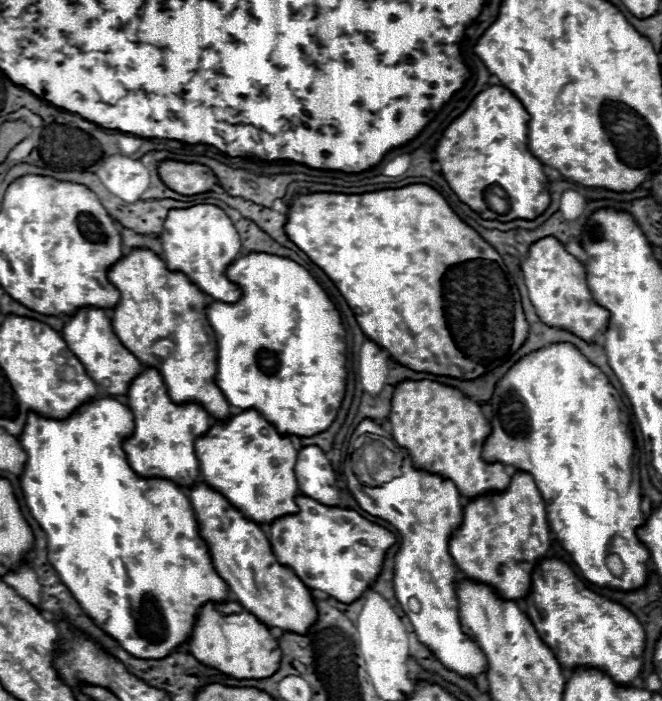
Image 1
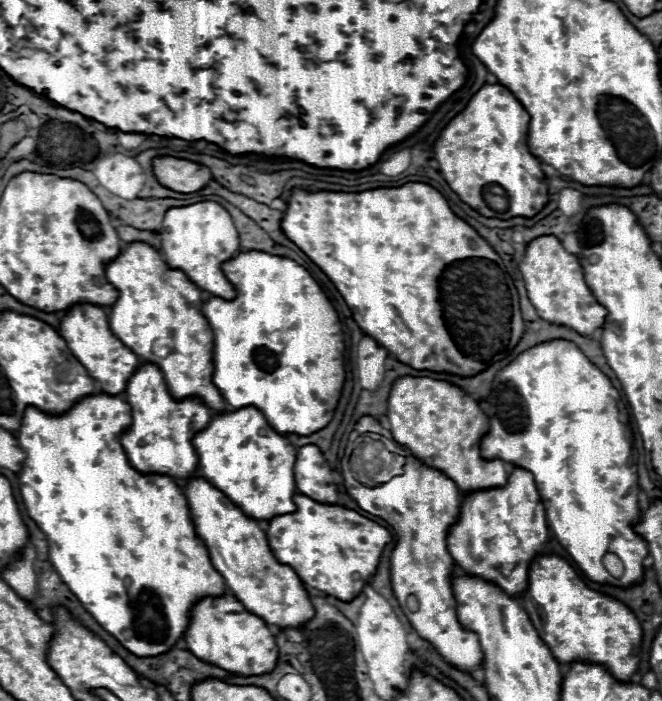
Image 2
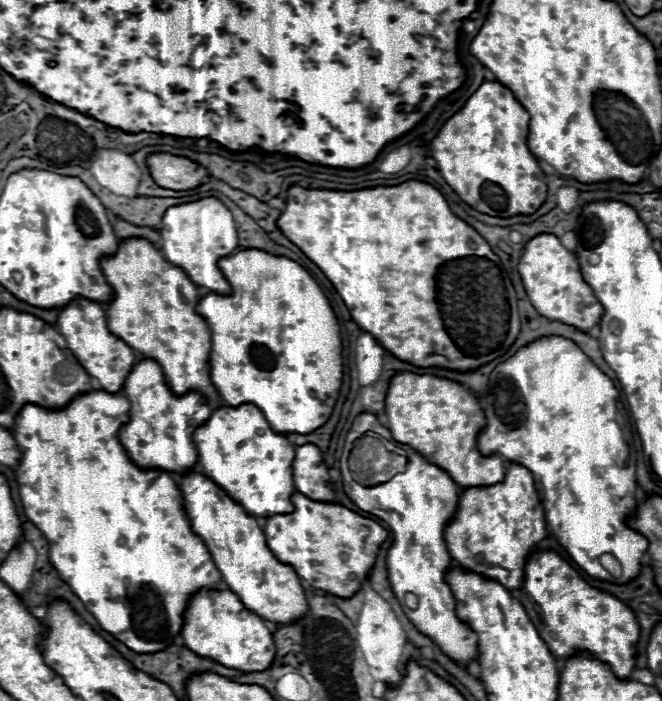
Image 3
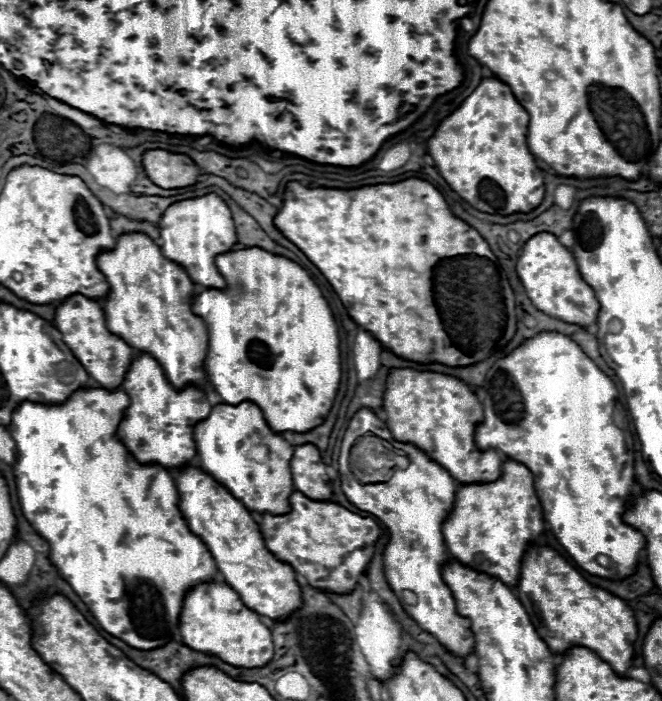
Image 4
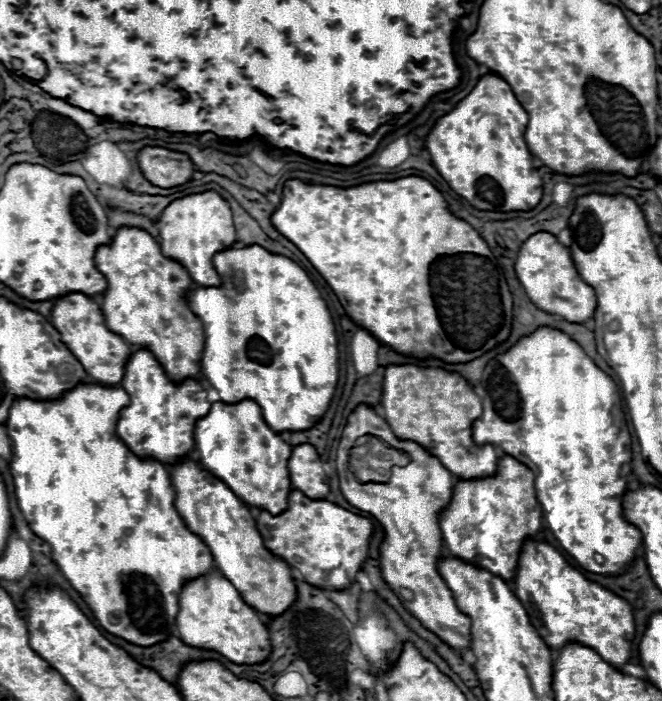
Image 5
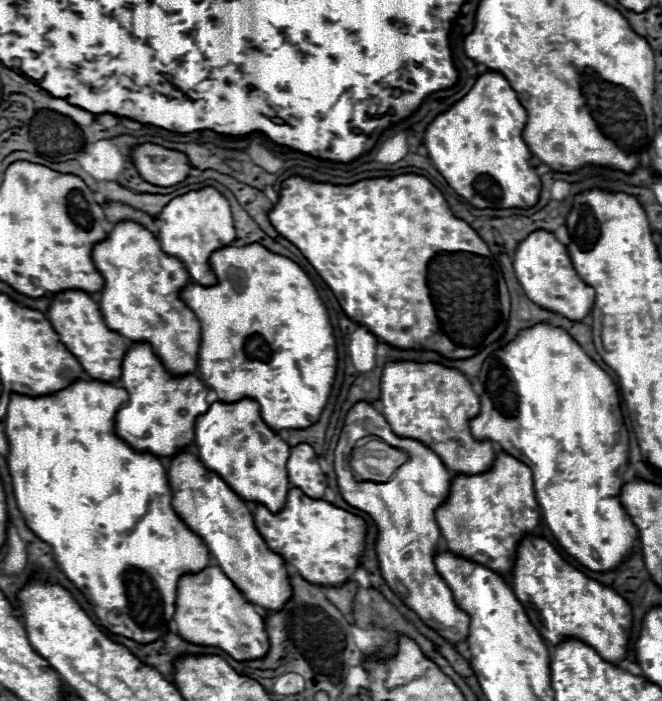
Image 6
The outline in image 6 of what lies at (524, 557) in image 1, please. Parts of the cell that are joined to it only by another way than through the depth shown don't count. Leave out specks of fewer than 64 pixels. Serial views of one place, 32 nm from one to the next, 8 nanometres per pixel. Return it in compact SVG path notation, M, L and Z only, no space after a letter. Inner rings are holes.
M498 452L494 460L494 468L490 472L480 476L462 476L462 474L454 476L446 504L442 504L436 510L436 522L452 554L474 560L496 574L510 576L522 536L534 532L534 528L540 522L540 508L536 508L536 494L532 492L532 470L526 464L520 464L520 460L516 460L514 456L506 452Z

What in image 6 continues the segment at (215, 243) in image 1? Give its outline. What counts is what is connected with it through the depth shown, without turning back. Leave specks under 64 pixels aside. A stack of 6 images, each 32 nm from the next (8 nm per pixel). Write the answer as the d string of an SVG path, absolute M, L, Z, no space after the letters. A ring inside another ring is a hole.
M202 188L196 192L188 192L170 200L160 212L160 230L158 240L168 256L176 256L188 270L190 278L202 286L212 286L218 282L212 266L210 254L224 246L230 246L236 240L236 230L232 222L232 212L228 200L214 188Z

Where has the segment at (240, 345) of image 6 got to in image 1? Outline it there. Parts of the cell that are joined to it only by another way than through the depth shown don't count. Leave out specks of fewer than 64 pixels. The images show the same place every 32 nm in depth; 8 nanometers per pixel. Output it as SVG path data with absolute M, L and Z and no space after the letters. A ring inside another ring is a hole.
M252 252L230 264L226 274L242 288L242 298L236 304L214 300L206 308L208 322L218 342L216 384L224 398L234 408L254 408L274 424L280 434L302 438L328 430L342 406L348 380L346 330L342 326L340 312L314 276L288 258Z

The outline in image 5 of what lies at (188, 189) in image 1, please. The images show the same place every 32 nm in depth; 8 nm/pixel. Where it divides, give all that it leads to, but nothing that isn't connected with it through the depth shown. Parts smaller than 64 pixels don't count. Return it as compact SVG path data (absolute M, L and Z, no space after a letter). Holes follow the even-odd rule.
M142 148L138 154L138 164L146 180L160 188L182 186L192 180L198 170L192 160L182 152L172 152L166 148Z

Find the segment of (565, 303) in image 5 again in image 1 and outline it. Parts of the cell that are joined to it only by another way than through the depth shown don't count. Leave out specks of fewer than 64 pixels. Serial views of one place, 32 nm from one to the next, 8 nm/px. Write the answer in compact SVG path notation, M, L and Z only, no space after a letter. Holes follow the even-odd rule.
M548 236L532 244L528 260L522 262L522 272L530 300L544 324L568 330L586 342L596 342L596 332L608 330L610 312L594 302L586 282L586 268L556 238Z

